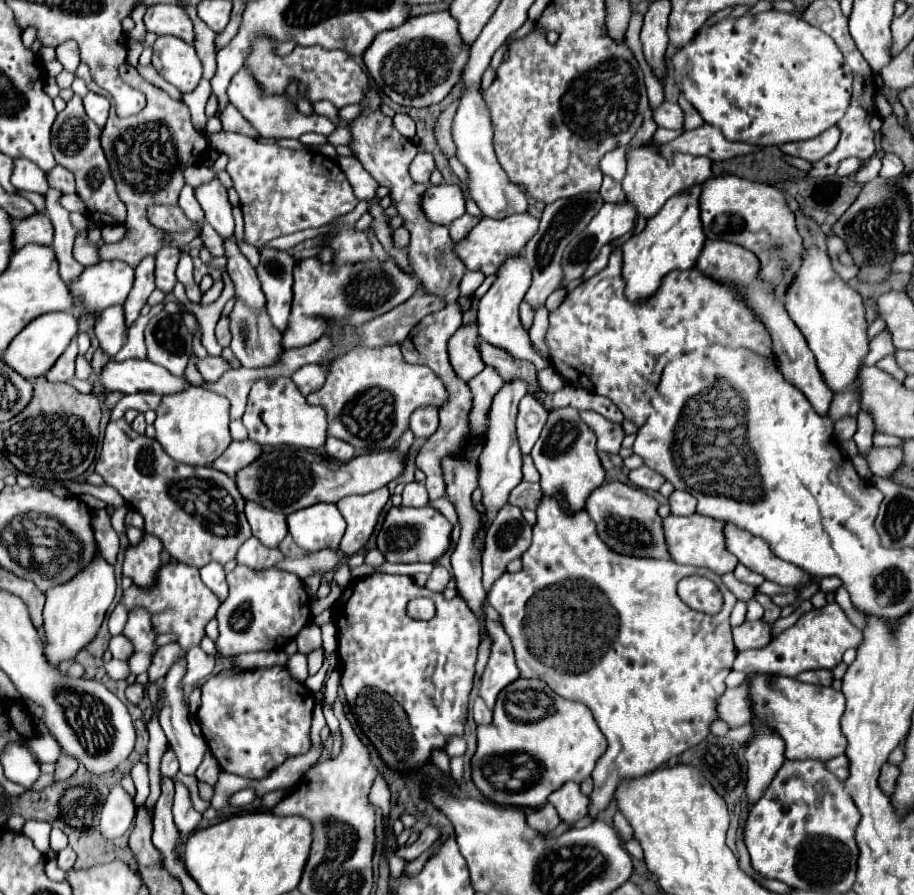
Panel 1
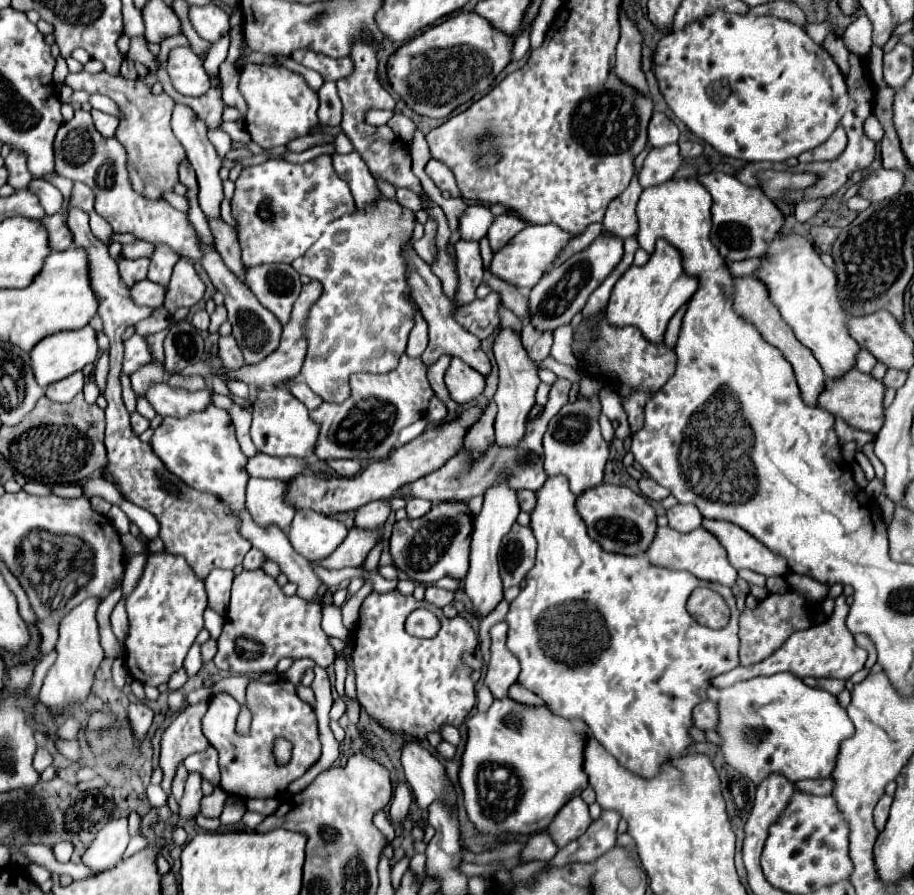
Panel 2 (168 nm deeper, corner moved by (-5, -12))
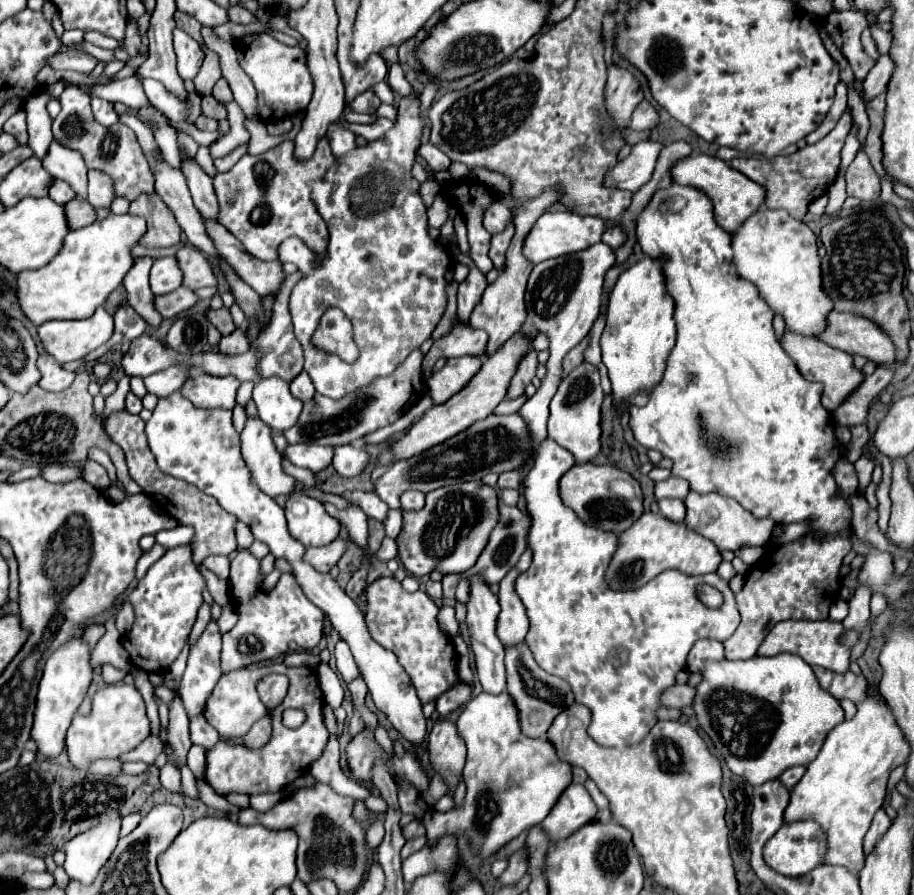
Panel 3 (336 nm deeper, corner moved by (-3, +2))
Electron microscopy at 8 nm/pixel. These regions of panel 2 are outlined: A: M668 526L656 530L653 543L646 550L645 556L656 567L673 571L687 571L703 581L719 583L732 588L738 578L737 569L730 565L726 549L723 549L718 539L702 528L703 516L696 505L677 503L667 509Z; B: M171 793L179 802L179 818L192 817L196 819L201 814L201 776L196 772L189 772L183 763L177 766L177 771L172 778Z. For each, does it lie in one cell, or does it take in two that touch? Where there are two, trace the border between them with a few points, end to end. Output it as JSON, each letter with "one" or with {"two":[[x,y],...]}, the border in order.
{"A":{"two":[[668,526],[680,532],[687,532],[700,526]]},"B":{"two":[[189,772],[186,776],[183,793],[178,799]]}}

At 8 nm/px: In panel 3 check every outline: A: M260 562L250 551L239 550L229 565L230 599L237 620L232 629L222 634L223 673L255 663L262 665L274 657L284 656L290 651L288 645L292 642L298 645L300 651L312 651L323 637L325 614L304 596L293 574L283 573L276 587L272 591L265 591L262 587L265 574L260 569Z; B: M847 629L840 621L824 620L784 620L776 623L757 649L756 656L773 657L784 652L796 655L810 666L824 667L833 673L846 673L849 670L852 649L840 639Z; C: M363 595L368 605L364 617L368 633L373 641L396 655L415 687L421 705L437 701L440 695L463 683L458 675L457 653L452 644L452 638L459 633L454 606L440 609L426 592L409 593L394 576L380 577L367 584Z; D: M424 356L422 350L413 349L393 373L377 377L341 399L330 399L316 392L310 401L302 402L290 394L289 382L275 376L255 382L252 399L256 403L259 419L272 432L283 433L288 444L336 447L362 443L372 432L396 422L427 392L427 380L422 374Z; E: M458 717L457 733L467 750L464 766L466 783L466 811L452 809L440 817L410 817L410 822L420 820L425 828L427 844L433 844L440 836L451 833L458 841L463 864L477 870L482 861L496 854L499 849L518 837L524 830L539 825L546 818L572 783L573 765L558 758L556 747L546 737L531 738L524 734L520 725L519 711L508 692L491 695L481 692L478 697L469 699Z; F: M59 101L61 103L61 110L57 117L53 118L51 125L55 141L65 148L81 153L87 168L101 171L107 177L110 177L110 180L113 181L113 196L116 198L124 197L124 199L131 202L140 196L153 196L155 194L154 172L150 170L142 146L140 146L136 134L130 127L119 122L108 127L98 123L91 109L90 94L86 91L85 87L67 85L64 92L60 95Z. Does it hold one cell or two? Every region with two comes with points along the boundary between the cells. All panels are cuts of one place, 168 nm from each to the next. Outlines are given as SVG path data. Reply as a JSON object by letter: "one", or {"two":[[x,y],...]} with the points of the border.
{"A":"one","B":"one","C":{"two":[[440,609],[436,618],[437,623],[451,638]]},"D":{"two":[[303,402],[298,420],[283,433]]},"E":"one","F":"one"}

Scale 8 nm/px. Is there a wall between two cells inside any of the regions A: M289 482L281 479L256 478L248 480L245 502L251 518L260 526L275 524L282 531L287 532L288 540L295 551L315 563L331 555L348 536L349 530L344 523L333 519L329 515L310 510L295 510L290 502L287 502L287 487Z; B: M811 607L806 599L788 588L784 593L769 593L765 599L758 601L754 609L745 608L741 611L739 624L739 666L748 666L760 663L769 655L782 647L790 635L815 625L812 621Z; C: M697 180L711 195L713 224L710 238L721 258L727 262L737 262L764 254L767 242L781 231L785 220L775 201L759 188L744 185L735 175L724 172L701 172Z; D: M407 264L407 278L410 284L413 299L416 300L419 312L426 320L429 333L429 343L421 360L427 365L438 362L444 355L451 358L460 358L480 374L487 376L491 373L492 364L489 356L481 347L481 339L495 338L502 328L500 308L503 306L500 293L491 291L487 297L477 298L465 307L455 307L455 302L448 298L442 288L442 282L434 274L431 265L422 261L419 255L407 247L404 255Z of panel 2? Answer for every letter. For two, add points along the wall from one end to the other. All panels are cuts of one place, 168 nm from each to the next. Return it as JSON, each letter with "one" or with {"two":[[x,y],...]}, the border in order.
{"A":{"two":[[296,510],[287,527],[287,531]]},"B":"one","C":"one","D":{"two":[[455,307],[453,311],[455,320],[480,339]]}}

